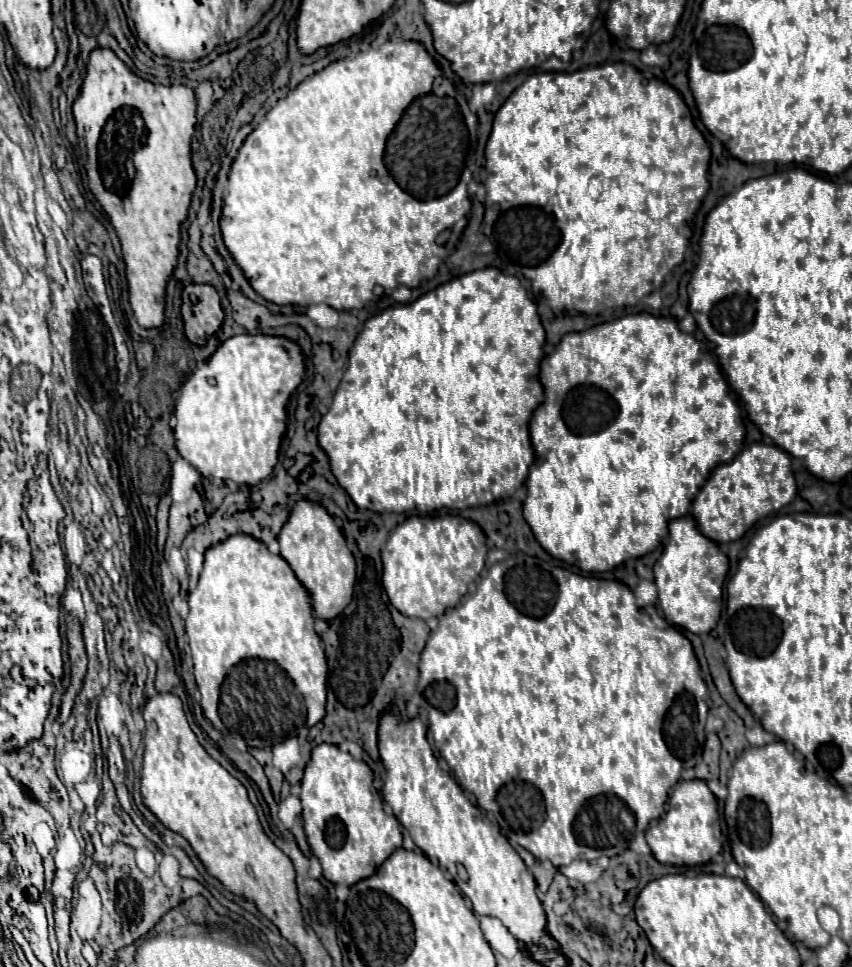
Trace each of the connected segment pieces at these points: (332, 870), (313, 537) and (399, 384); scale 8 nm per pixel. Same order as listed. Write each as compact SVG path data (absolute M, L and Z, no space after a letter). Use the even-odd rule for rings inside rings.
M318 744L302 778L302 820L308 844L322 862L324 878L332 884L352 886L376 872L376 868L402 846L400 822L384 812L384 802L372 786L372 770L334 744Z
M298 500L292 506L290 516L278 534L278 542L280 556L286 558L286 562L296 572L298 580L312 594L314 614L326 622L336 618L352 600L356 582L356 562L334 518L326 512L320 502Z
M482 268L482 270L474 270L470 274L464 274L460 278L454 278L442 286L438 286L436 290L428 292L414 300L414 302L408 302L408 304L398 304L398 306L392 306L392 308L386 308L384 312L380 312L378 316L372 316L364 330L358 334L352 350L350 350L350 366L346 368L344 372L344 378L334 394L334 400L332 400L332 406L330 410L322 416L322 422L318 426L318 442L320 446L324 448L324 452L330 456L330 464L332 464L332 472L338 480L338 484L350 494L350 498L354 500L356 506L360 508L368 508L368 510L376 510L376 512L410 512L410 510L416 510L420 514L424 512L432 512L432 510L440 510L440 508L470 508L470 506L486 506L486 504L492 504L492 502L498 502L500 498L502 500L508 500L526 480L528 476L528 468L530 464L534 462L536 454L534 454L534 448L532 448L532 442L530 442L530 430L528 430L528 422L530 422L530 416L532 412L536 410L536 406L544 400L544 386L540 382L540 360L544 356L544 342L546 342L546 332L544 332L544 326L540 322L540 316L538 316L538 306L536 302L528 296L528 290L520 284L520 280L516 276L508 276L508 274L502 274L498 268Z

